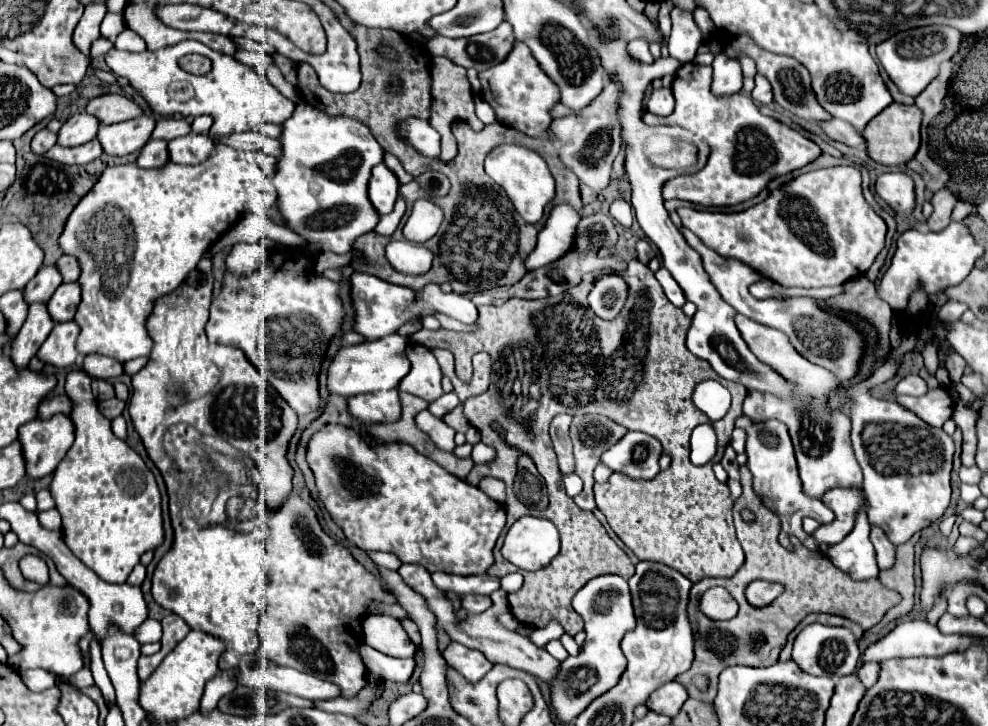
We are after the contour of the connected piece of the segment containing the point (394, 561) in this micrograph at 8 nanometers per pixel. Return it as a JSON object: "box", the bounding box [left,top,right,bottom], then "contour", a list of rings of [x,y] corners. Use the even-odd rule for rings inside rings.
{"box":[367,551,402,570],"contour":[[[369,551],[367,554],[375,564],[391,570],[397,570],[402,564],[396,555],[389,552]]]}

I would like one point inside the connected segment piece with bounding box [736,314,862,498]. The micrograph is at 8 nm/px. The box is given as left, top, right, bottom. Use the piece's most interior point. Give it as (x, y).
(821, 437)

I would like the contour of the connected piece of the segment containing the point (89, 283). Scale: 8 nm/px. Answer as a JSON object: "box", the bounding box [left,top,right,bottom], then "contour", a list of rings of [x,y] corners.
{"box":[58,141,256,362],"contour":[[[217,141],[214,147],[212,158],[198,166],[166,164],[154,170],[144,170],[136,164],[108,166],[68,216],[58,246],[62,254],[74,256],[80,264],[78,284],[82,288],[82,302],[74,316],[80,328],[76,340],[80,354],[98,352],[118,362],[148,356],[152,338],[146,332],[146,318],[156,296],[178,288],[186,276],[196,270],[204,252],[208,252],[242,216],[244,202],[250,198],[250,186],[256,182],[254,170],[246,162],[244,152],[236,152]]]}

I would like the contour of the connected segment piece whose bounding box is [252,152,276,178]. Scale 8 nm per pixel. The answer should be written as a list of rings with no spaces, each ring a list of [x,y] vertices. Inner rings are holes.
[[[254,152],[252,156],[254,156],[254,162],[262,168],[262,172],[264,172],[268,178],[272,178],[272,174],[274,174],[274,170],[276,170],[276,158],[272,158],[272,156],[268,156],[268,154],[262,154],[262,152]]]

